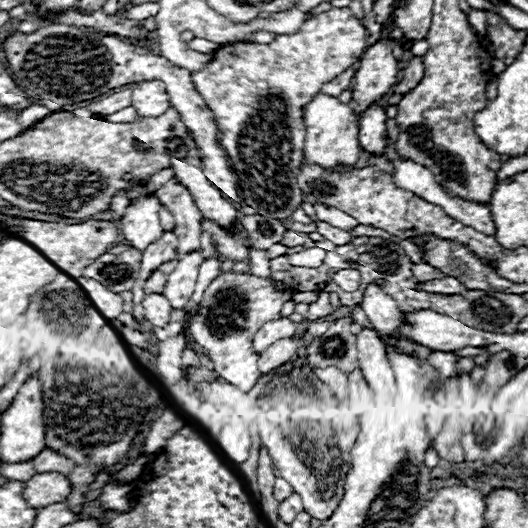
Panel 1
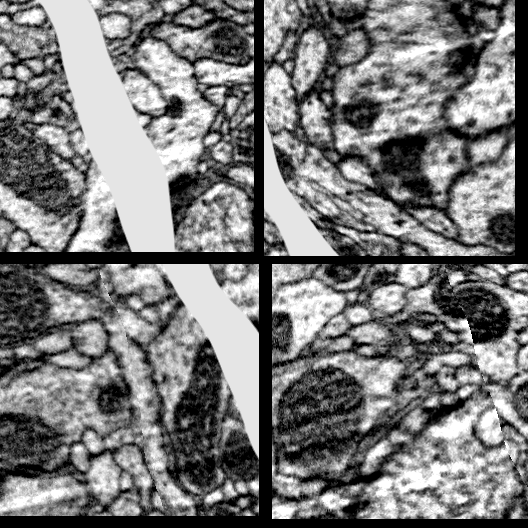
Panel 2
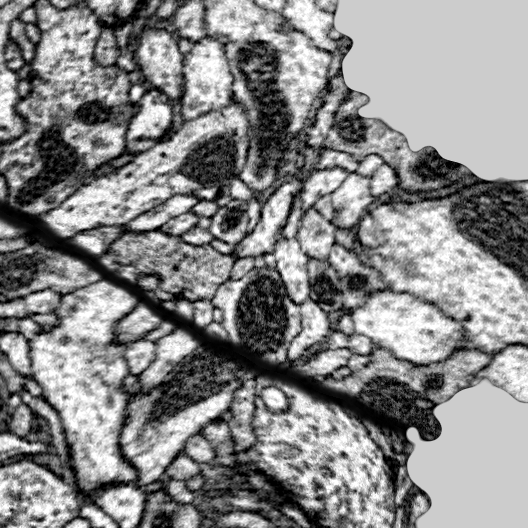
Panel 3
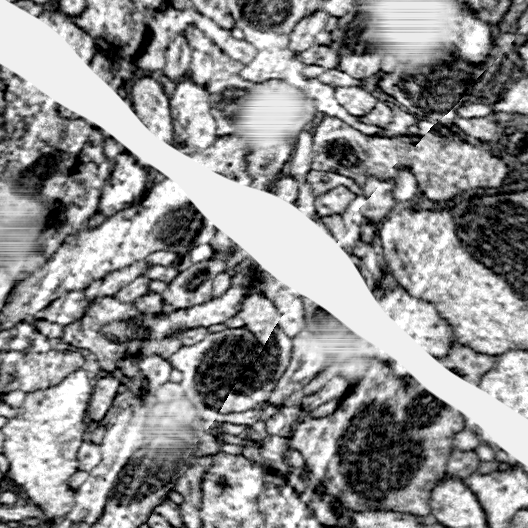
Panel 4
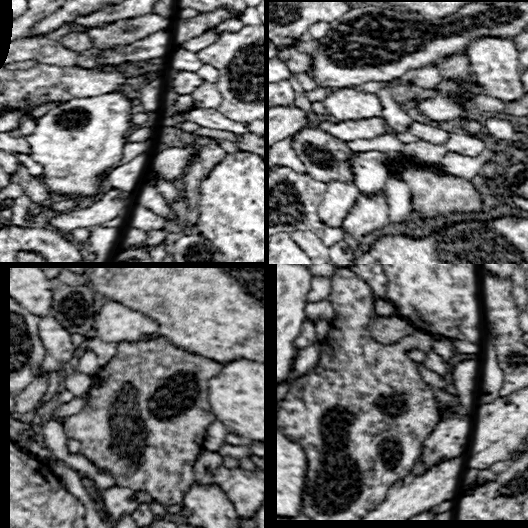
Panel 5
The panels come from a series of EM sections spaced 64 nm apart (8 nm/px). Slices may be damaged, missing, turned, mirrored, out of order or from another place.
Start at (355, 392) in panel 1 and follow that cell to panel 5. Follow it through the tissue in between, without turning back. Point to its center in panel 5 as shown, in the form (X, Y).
(125, 177)

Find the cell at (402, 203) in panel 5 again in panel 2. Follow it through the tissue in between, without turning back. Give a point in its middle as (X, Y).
(79, 458)

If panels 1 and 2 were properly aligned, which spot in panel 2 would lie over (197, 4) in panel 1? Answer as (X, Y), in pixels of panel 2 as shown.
(140, 268)

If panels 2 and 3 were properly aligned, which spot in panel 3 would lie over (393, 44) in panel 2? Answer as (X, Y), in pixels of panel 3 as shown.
(81, 58)

